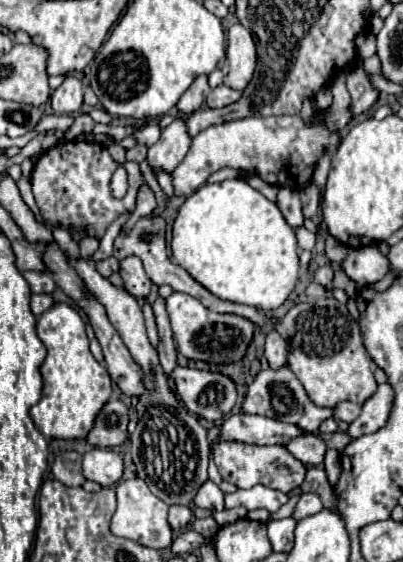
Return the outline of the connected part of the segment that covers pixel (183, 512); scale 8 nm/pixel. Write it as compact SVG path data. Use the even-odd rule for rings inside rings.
M171 506L169 508L169 524L171 524L173 530L189 526L191 518L193 516L191 516L191 510L187 506Z

